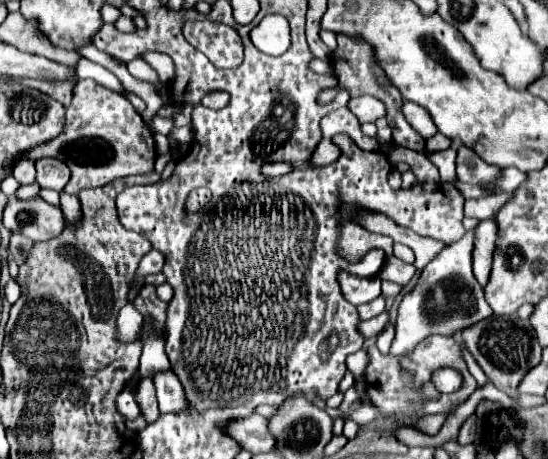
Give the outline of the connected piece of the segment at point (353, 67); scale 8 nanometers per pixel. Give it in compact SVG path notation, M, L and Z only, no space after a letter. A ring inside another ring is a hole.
M339 36L339 46L337 50L333 52L333 58L331 64L329 64L329 70L331 74L337 76L339 84L351 94L351 96L363 96L363 94L369 94L369 96L375 96L379 98L385 106L387 106L387 122L393 130L393 140L403 146L403 148L409 148L409 150L423 150L425 148L425 138L421 138L405 120L405 116L401 114L401 106L403 106L403 100L401 100L401 94L385 80L383 82L383 72L379 66L373 66L373 52L369 50L369 46L365 42L357 42L353 38L345 38L345 36Z

